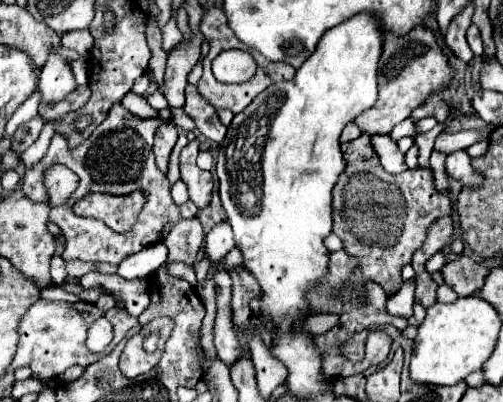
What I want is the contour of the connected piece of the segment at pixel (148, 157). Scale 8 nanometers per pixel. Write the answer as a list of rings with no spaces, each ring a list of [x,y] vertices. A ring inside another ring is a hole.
[[[116,103],[116,105],[112,105],[112,111],[108,111],[106,121],[100,127],[96,127],[92,131],[92,135],[88,137],[88,141],[84,141],[76,151],[70,151],[67,140],[55,133],[50,142],[48,155],[32,169],[26,169],[22,191],[32,201],[48,203],[48,191],[44,187],[44,173],[46,173],[46,169],[50,169],[56,163],[66,165],[80,179],[76,191],[72,193],[72,197],[66,203],[50,207],[50,221],[56,223],[62,229],[62,235],[66,237],[66,247],[62,253],[64,261],[80,259],[80,261],[106,261],[106,263],[118,265],[128,255],[134,255],[140,249],[162,241],[164,235],[168,235],[168,231],[180,221],[178,205],[170,197],[168,179],[166,179],[166,175],[162,175],[158,171],[154,153],[152,153],[152,137],[154,137],[156,129],[164,123],[166,121],[160,117],[140,119],[140,117],[132,115],[128,109],[124,109],[122,103]],[[136,189],[144,189],[147,197],[136,224],[128,233],[114,233],[110,227],[106,227],[98,219],[78,217],[72,213],[74,201],[82,199],[86,193],[106,191],[112,195],[128,195]]]

